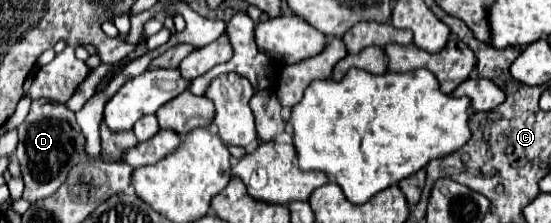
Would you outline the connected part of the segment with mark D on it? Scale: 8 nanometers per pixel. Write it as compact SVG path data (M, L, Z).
M34 100L26 122L18 128L18 160L22 166L24 178L24 196L30 202L46 198L54 194L60 184L66 180L70 168L78 164L80 156L84 154L84 134L76 122L76 114L66 104L56 104L52 100Z

